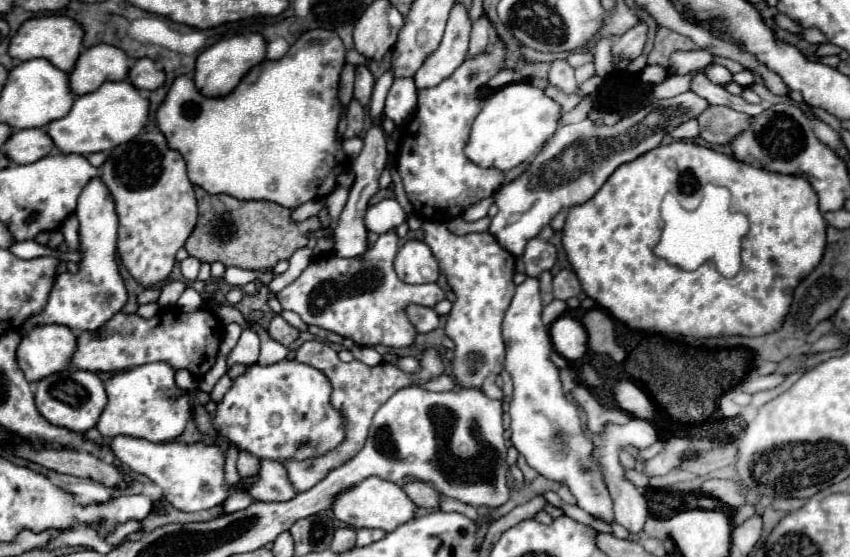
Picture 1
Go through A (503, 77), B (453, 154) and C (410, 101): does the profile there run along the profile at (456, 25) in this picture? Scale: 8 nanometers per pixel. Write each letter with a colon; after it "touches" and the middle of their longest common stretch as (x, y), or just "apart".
A: apart
B: touches (444, 79)
C: touches (415, 83)

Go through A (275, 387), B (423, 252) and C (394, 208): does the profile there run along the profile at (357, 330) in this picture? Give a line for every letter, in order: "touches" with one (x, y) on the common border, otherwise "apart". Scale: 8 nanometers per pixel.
A: apart
B: touches (402, 279)
C: touches (387, 231)

